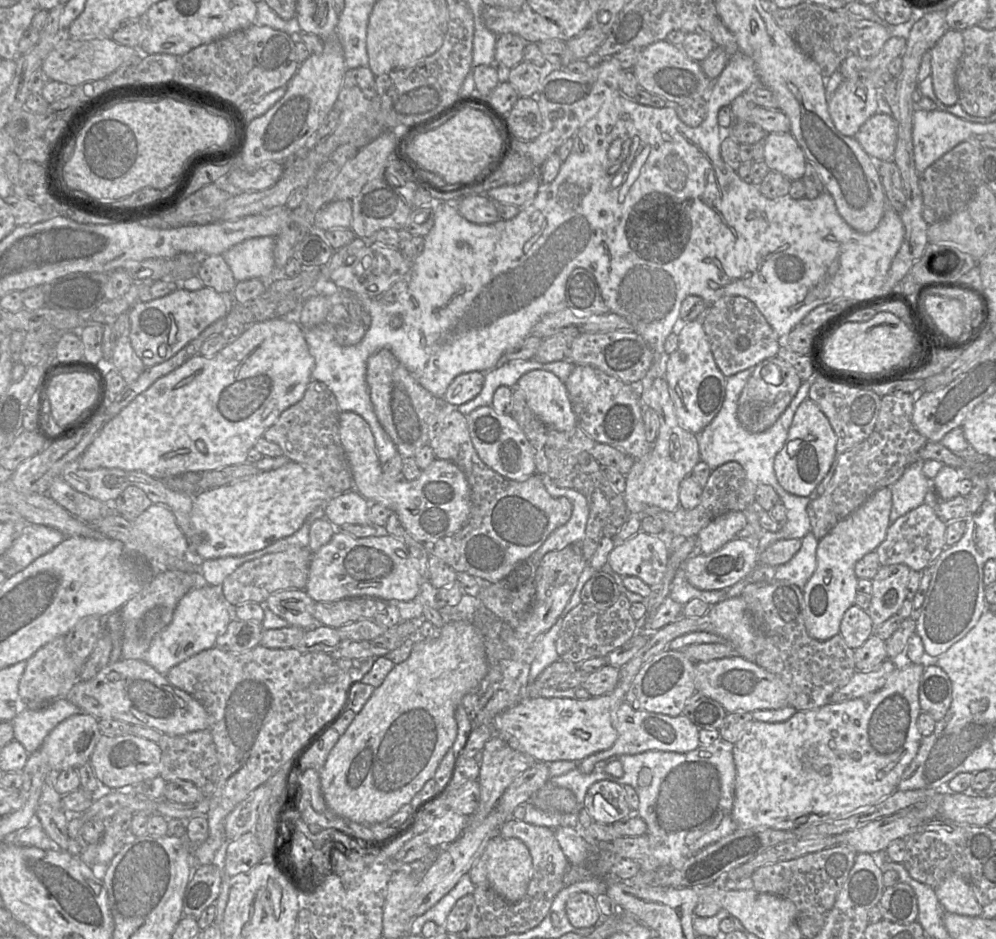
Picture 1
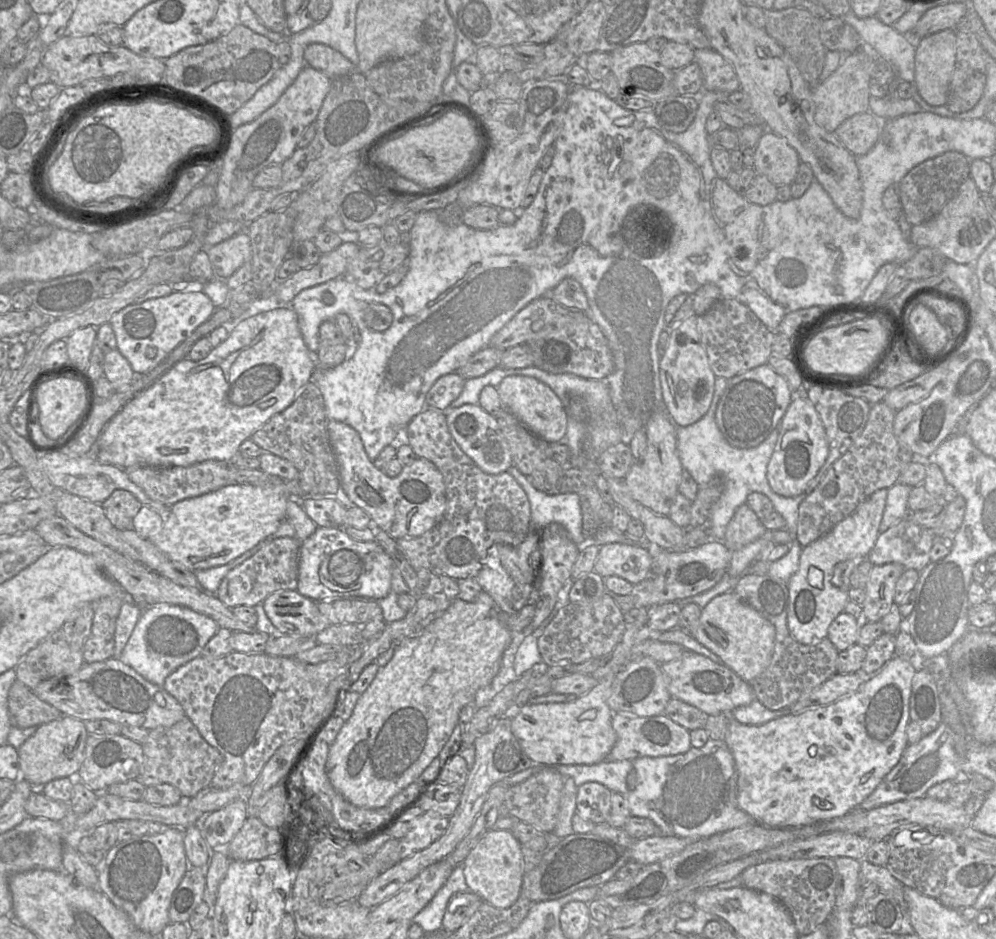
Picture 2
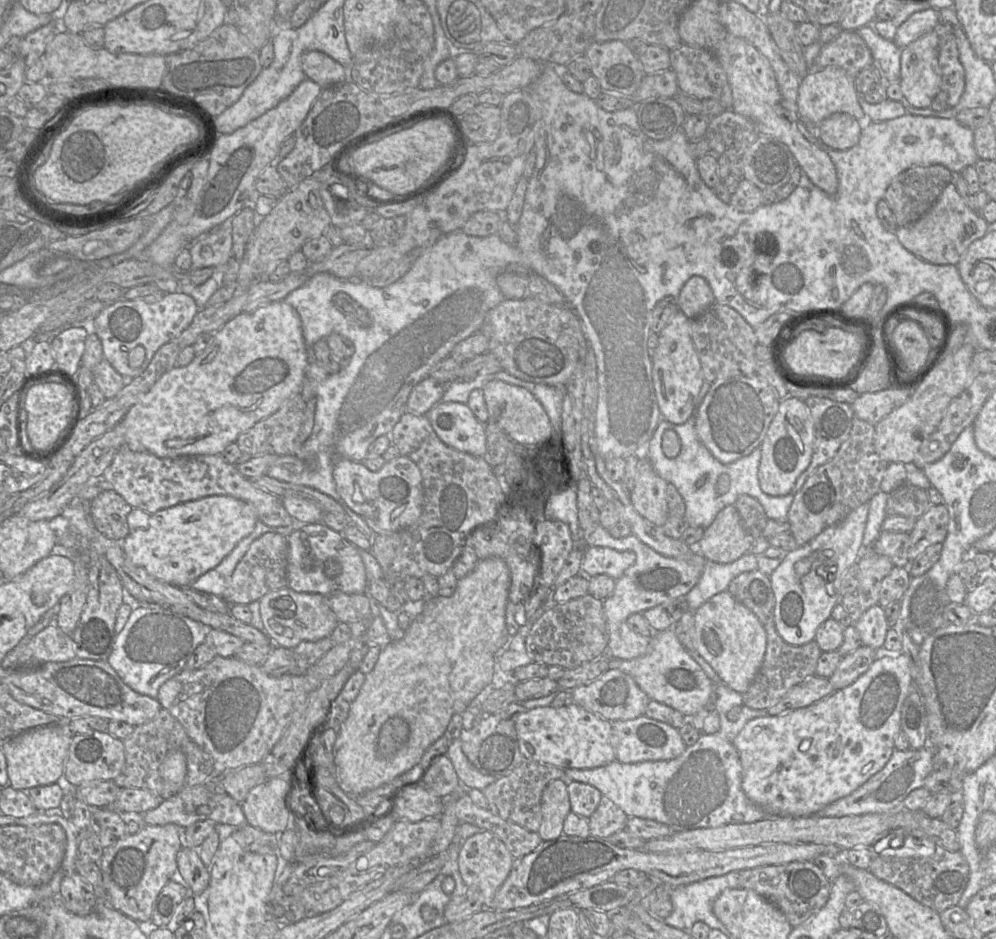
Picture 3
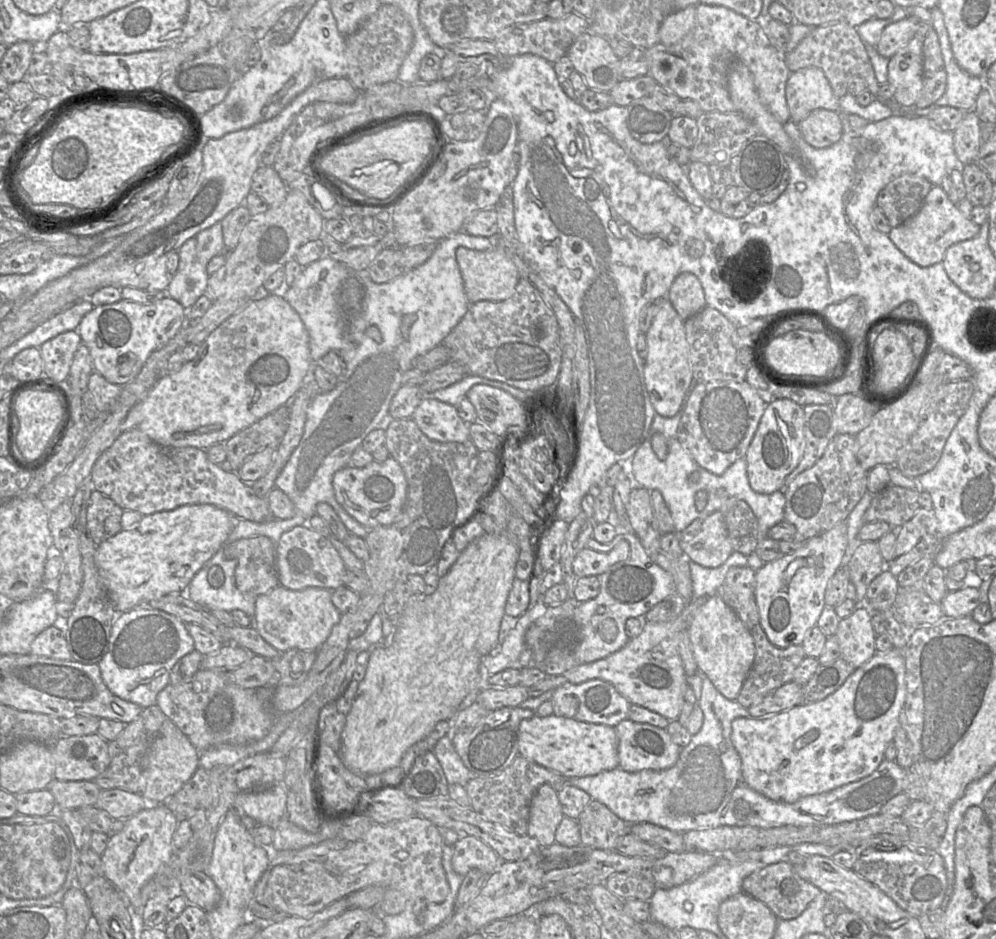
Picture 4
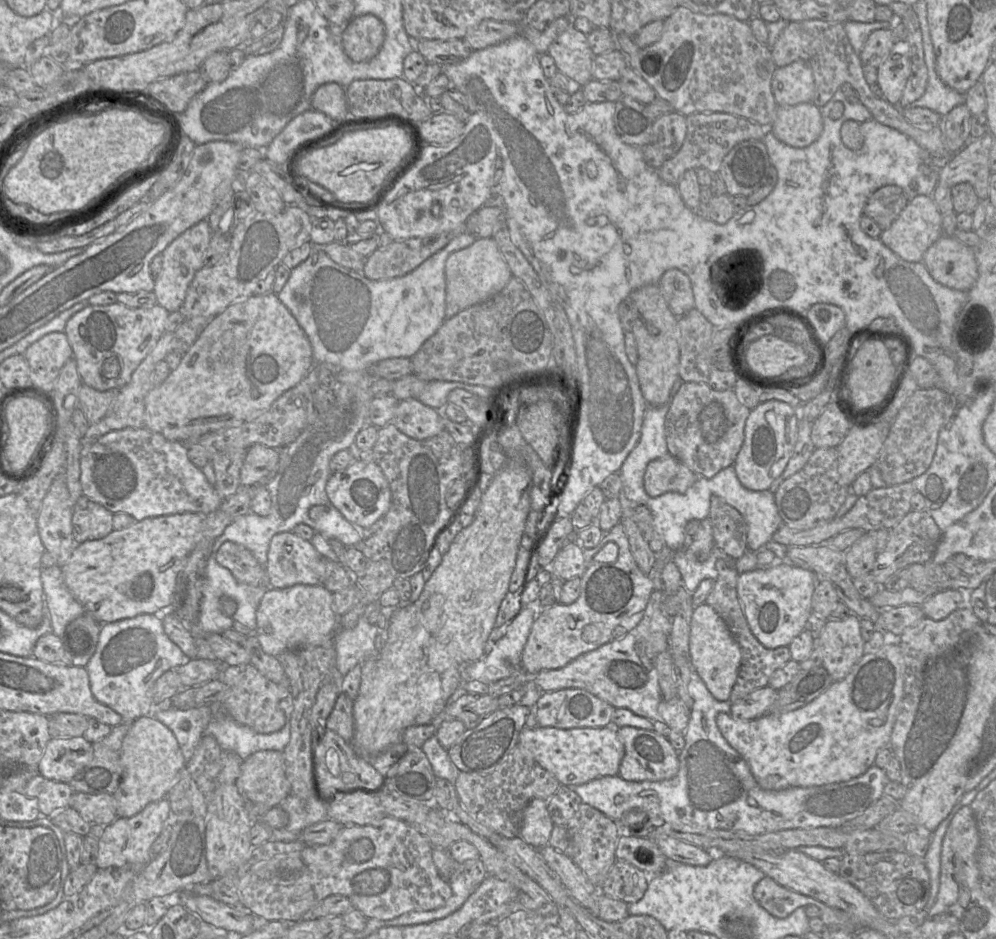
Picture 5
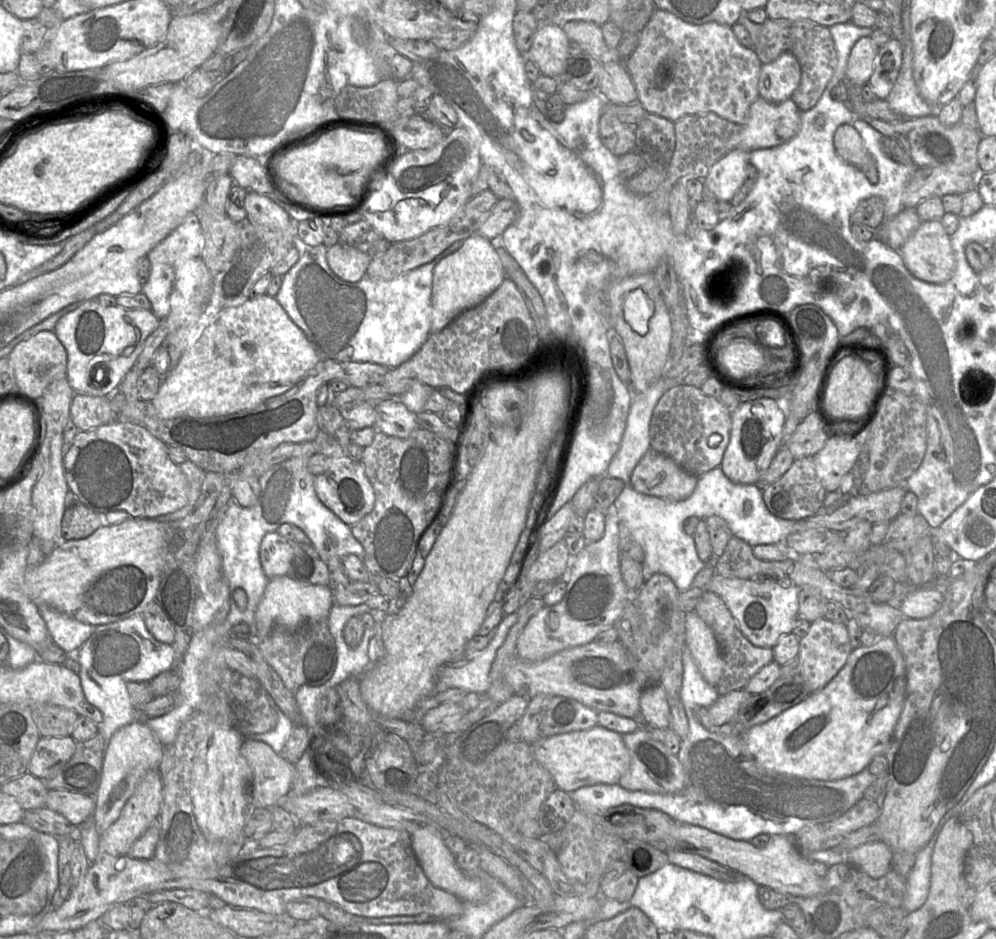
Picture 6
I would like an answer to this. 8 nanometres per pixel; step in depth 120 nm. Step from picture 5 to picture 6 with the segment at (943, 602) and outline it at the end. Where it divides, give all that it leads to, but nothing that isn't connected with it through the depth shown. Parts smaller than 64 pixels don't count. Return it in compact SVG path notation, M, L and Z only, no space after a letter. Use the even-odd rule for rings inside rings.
M921 587L907 594L898 605L905 618L924 619L942 605L943 592L936 587Z

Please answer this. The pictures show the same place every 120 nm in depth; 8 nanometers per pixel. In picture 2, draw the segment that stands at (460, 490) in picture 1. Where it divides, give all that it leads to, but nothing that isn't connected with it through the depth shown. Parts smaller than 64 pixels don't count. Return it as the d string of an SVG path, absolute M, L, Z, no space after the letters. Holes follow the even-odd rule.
M330 420L327 429L344 492L380 529L395 540L411 539L421 536L441 521L446 508L446 488L442 474L431 461L417 457L411 464L403 466L399 475L389 477L374 466L354 428Z

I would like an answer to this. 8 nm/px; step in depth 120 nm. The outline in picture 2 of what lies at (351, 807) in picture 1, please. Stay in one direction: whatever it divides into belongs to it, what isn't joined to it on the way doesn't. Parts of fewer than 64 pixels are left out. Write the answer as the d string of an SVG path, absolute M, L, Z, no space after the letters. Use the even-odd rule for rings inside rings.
M481 591L475 601L467 602L461 599L452 600L444 614L425 627L424 631L413 639L402 640L395 649L392 659L380 667L374 680L361 694L350 718L345 721L335 741L330 747L326 772L333 787L350 803L360 808L376 809L386 807L391 799L420 778L424 770L438 757L440 751L449 740L455 726L458 724L460 711L473 703L477 691L489 685L498 674L506 648L510 645L512 633L507 626L509 615L502 612L493 598Z

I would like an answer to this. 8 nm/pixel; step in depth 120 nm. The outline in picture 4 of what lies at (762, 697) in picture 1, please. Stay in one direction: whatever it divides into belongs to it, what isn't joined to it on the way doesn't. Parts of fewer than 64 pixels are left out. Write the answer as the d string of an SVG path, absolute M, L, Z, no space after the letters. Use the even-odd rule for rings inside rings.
M710 596L693 597L684 611L674 620L646 622L640 635L613 654L594 662L580 664L563 675L569 684L601 679L611 683L631 704L643 706L668 720L676 720L682 709L686 674L678 648L678 635L688 629L699 608Z

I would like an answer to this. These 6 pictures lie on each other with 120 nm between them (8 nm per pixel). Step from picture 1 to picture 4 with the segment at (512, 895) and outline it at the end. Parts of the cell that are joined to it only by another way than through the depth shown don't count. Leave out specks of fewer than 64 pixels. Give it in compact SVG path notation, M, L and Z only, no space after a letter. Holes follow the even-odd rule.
M465 835L453 845L452 865L455 872L462 877L472 869L492 875L502 862L490 846L475 836Z

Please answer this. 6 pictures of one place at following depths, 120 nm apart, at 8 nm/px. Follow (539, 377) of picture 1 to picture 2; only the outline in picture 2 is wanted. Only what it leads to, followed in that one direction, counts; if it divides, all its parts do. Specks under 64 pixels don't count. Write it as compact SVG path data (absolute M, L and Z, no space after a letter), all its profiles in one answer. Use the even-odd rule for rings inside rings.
M512 375L497 386L503 408L513 414L532 434L548 442L560 442L565 436L568 414L552 389L533 377Z

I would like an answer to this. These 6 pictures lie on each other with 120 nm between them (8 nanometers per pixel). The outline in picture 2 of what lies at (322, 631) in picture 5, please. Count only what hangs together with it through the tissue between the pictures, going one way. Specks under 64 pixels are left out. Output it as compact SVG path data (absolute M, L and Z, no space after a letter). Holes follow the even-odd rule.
M297 590L277 591L264 600L263 606L271 623L283 635L315 637L330 626L327 618L320 613L317 602L301 595Z

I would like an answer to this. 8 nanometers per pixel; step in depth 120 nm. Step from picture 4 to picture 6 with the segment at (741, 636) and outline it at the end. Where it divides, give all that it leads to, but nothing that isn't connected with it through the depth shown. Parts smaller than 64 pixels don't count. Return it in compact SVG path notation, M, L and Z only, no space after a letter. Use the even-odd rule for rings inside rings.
M695 610L686 612L686 646L703 678L716 686L724 671L724 662L717 639L708 624Z

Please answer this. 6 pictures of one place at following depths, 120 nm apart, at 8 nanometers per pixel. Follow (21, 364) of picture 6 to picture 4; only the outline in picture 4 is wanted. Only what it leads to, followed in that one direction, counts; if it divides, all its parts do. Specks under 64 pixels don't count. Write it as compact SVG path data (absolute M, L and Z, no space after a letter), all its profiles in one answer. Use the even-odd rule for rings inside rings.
M77 330L66 331L46 341L39 347L44 373L40 378L61 386L69 376L74 355L82 343Z

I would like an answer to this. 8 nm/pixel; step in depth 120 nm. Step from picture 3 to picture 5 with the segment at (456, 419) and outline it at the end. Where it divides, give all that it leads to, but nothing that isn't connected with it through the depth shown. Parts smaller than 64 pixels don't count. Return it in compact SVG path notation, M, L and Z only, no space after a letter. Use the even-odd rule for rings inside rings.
M416 398L401 400L391 423L408 437L417 440L434 437L444 430L439 411Z

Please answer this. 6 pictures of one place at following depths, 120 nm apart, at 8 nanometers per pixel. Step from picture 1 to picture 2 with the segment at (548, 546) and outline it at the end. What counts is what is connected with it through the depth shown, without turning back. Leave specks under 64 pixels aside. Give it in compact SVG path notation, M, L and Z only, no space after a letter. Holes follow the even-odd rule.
M511 466L507 473L513 476L525 491L531 508L531 525L537 528L540 537L548 524L558 523L564 526L577 546L585 541L580 498L576 493L549 495L535 489L516 467Z

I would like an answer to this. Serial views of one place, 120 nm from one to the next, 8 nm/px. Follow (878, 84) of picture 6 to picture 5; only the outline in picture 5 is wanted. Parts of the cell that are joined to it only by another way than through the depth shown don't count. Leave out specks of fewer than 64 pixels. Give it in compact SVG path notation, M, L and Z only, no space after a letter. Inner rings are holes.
M896 41L889 56L878 67L878 84L884 99L899 105L903 91L911 74L910 45Z

